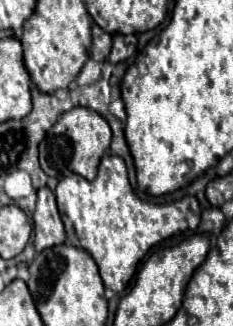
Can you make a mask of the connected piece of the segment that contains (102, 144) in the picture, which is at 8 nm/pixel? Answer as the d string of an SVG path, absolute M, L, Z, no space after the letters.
M75 107L75 109L61 115L61 119L51 129L51 133L55 135L55 139L59 139L59 141L63 141L65 145L71 147L71 159L69 159L67 169L85 177L87 181L93 181L95 175L97 175L101 155L105 153L105 149L109 149L109 143L111 143L109 123L99 113L95 113L87 107Z

